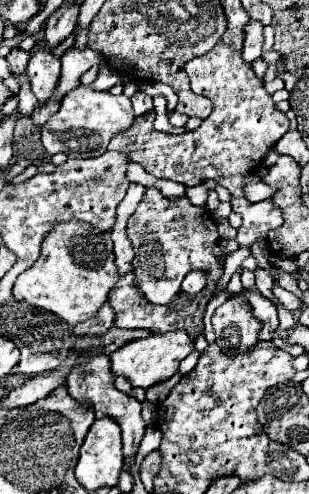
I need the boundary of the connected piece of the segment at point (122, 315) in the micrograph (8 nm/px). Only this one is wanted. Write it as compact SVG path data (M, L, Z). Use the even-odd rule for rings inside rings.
M127 273L127 275L123 275L119 279L117 287L113 289L113 295L109 299L109 305L115 309L115 315L117 315L115 327L119 327L119 329L149 329L151 333L167 333L171 329L185 329L191 339L197 339L199 335L203 335L203 327L205 327L203 325L205 305L209 303L211 297L213 297L213 289L203 289L195 297L189 297L189 295L185 295L181 291L171 305L157 307L157 305L151 305L147 299L143 299L141 291L137 289L135 275L133 273Z

